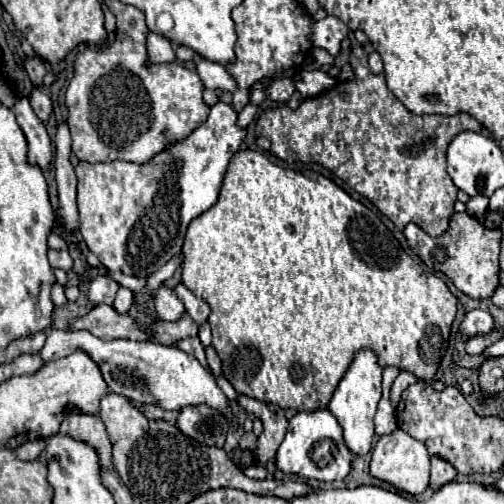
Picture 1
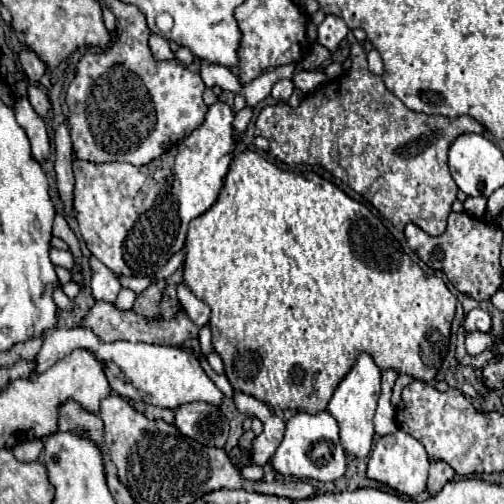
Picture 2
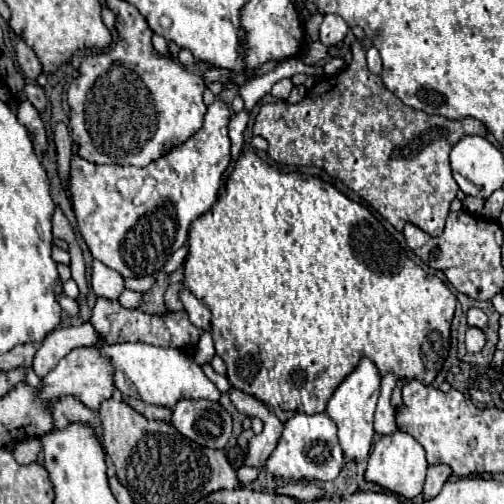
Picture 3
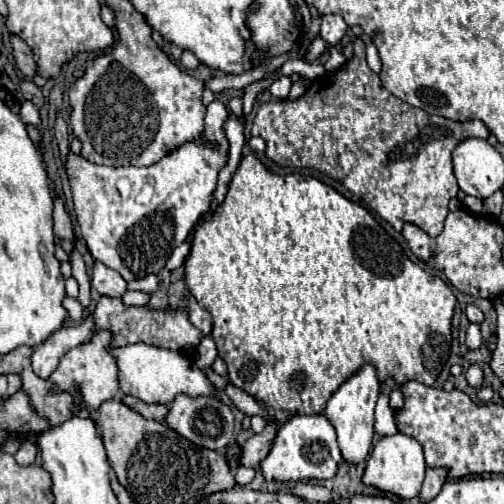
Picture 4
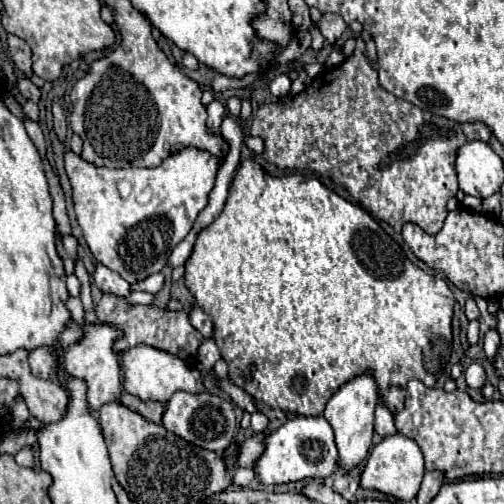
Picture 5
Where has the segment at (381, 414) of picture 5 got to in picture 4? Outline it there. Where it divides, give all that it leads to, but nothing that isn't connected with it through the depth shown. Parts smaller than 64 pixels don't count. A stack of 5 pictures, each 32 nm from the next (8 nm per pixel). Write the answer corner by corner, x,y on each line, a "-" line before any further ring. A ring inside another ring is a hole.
392,376
386,378
384,384
382,384
382,392
380,392
374,413
374,430
380,436
390,436
390,434
398,432
395,424
395,411
388,404
390,392
394,388
396,388
394,378

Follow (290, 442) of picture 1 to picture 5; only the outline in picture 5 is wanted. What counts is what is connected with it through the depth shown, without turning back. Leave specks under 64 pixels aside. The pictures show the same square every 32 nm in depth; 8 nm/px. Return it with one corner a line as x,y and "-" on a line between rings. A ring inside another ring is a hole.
296,416
266,438
266,450
256,462
262,484
288,484
306,478
328,478
338,468
338,448
334,432
324,416

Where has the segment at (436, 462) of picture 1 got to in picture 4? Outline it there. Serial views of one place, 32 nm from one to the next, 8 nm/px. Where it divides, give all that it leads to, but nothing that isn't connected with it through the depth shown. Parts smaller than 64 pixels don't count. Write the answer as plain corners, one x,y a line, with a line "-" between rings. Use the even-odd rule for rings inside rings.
428,468
424,484
422,484
420,500
428,502
428,500
436,498
440,488
442,488
442,484
446,482
446,478
448,478
448,468

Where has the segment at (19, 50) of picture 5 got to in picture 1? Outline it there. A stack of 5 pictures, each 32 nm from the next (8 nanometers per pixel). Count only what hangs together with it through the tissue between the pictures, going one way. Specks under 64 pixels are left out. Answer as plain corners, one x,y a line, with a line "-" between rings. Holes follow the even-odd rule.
26,58
26,62
24,62
24,68
28,70
28,76
30,76
30,80
32,80
32,84
36,86
36,88
42,88
44,86
44,76
46,76
46,68
44,68
44,62
40,60
40,58

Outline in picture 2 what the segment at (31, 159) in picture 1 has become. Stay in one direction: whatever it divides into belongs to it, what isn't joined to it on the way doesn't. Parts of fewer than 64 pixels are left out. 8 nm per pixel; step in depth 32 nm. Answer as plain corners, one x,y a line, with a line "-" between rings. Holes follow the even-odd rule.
20,98
14,104
14,112
16,112
16,120
18,124
24,128
30,146
32,146
32,158
40,164
44,164
50,156
50,140
48,140
48,132
46,132
46,124
44,120
34,112
34,108
30,106
28,98

